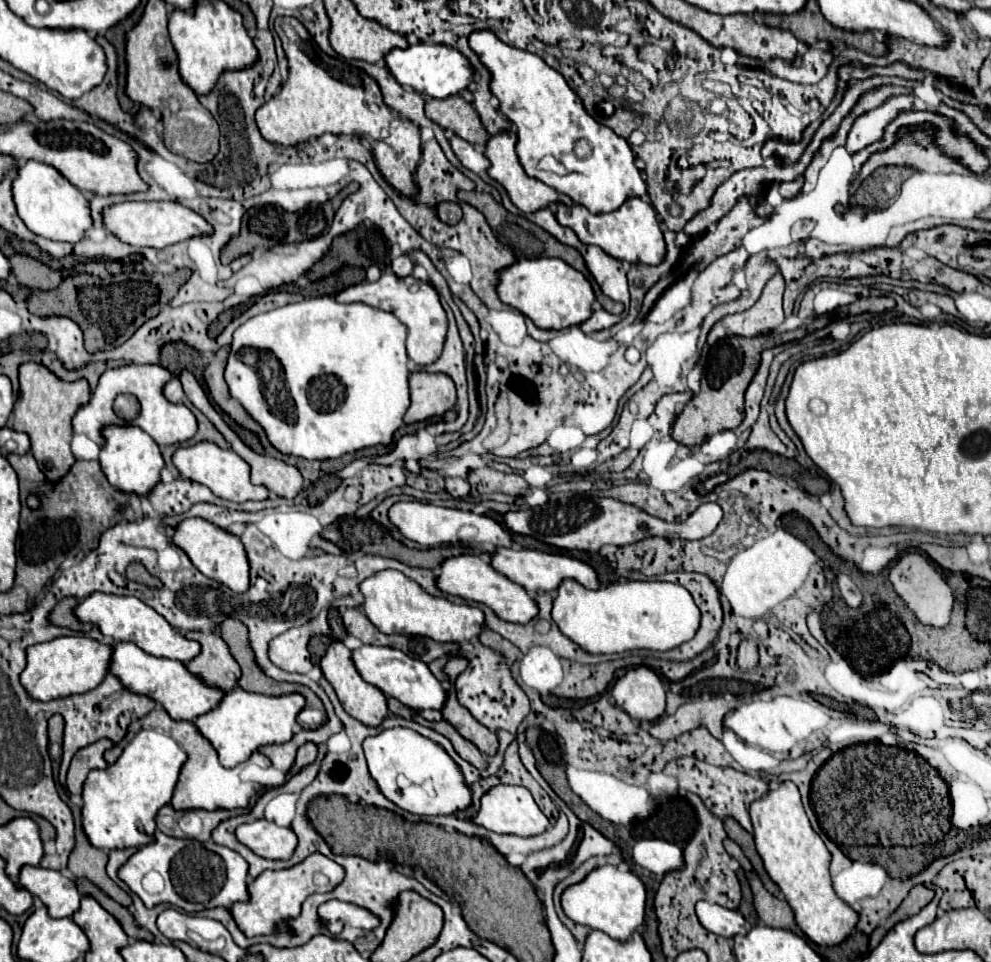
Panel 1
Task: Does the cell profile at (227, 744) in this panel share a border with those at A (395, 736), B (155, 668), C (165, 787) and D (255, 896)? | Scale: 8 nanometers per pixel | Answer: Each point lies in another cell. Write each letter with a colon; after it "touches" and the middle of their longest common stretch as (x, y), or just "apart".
A: apart
B: touches (211, 709)
C: apart
D: apart

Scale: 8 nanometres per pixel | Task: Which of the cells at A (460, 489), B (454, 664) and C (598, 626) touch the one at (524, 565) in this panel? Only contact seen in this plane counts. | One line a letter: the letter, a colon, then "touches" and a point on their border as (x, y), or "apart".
A: apart
B: apart
C: touches (575, 582)

